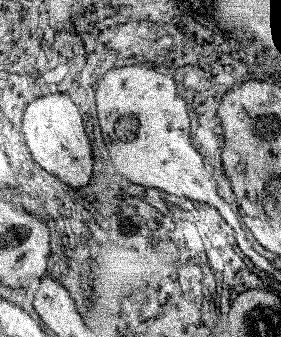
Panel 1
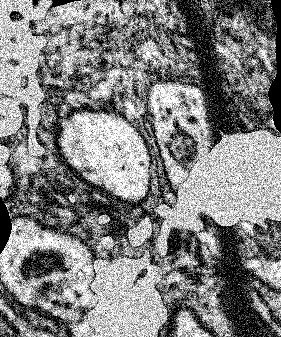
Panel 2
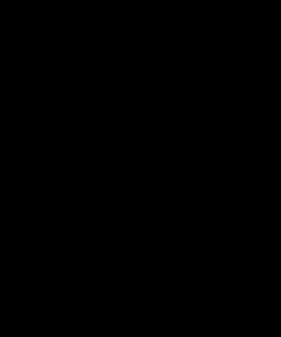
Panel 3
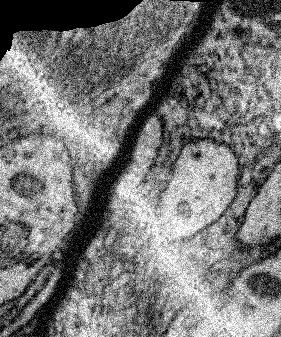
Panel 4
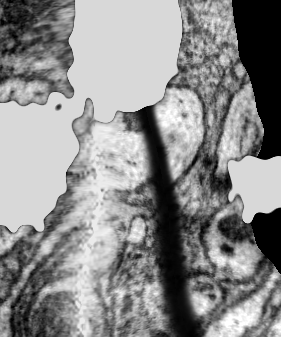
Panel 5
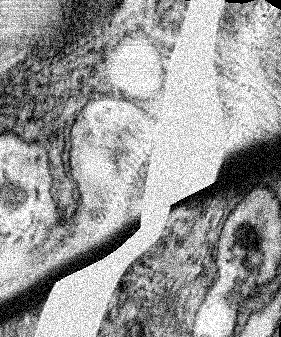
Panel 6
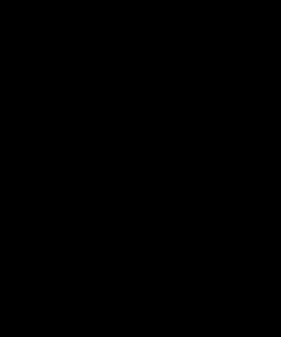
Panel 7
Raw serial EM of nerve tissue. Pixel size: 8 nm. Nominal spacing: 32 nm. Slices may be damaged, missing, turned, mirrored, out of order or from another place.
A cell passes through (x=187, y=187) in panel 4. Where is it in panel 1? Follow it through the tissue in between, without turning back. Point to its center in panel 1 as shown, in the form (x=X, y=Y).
(x=56, y=136)

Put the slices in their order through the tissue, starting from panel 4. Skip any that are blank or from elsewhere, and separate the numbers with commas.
4, 5, 1, 6, 2

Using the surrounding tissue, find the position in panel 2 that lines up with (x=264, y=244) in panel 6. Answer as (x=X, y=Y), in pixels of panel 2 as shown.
(x=15, y=276)

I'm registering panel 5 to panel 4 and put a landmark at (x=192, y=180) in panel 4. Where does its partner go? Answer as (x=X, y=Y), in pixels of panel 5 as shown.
(x=163, y=123)

